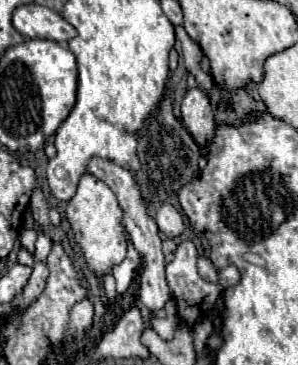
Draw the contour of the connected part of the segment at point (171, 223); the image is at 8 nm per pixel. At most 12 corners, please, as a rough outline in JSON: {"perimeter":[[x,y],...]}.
{"perimeter":[[170,203],[158,209],[156,223],[168,237],[184,231],[182,215]]}

